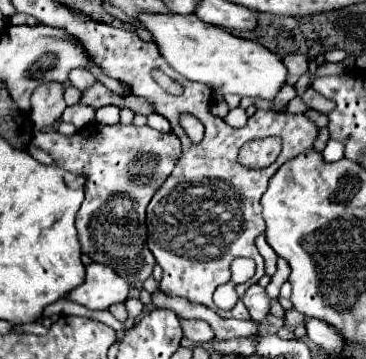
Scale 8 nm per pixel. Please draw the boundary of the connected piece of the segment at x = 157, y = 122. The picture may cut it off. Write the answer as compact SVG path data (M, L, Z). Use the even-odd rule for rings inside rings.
M156 112L148 116L148 126L156 128L156 130L160 130L160 132L170 132L170 122L168 122L168 118L164 118L164 116L156 114Z

